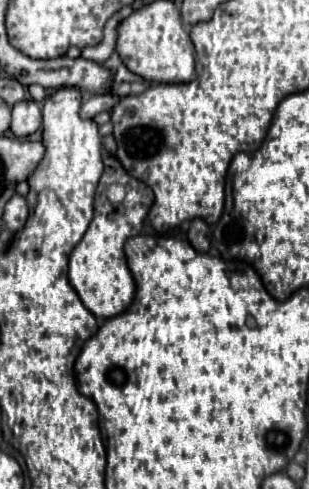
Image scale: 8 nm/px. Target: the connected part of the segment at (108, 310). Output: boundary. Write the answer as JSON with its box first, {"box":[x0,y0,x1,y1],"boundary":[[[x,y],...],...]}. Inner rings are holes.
{"box":[69,154,153,318],"boundary":[[[105,154],[105,172],[99,180],[99,188],[95,194],[95,216],[83,236],[83,240],[75,246],[73,254],[69,256],[69,284],[79,294],[83,306],[97,318],[111,318],[125,312],[133,300],[135,282],[129,272],[123,244],[127,238],[139,234],[143,220],[153,204],[153,192],[147,184],[139,182],[137,178],[129,176],[117,158]],[[109,184],[123,184],[127,188],[127,196],[121,204],[111,204],[105,196]]]}

